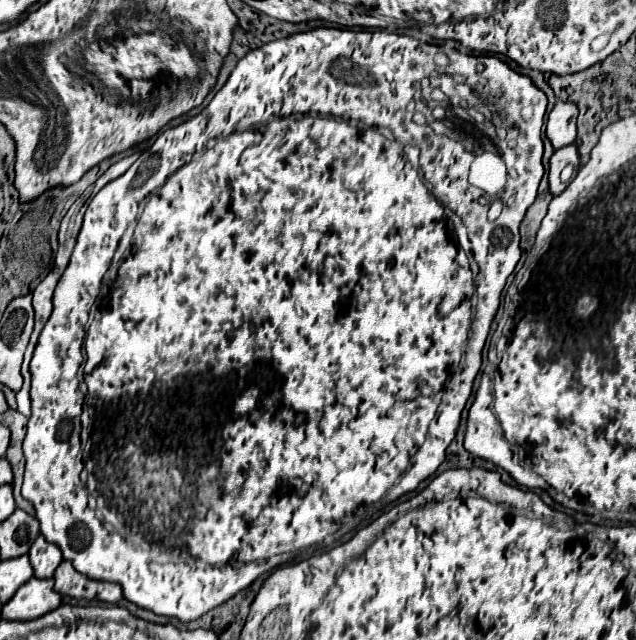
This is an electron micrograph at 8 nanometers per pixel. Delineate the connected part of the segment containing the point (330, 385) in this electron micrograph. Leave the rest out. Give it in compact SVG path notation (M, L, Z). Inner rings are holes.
M318 27L318 29L312 29L312 31L308 31L308 33L298 33L298 35L292 35L292 37L286 37L286 39L278 39L278 41L270 41L270 43L266 43L266 45L262 45L262 47L258 47L258 49L254 49L254 51L250 51L250 53L246 53L246 55L244 55L244 57L242 57L242 59L240 59L240 61L238 61L238 65L236 65L236 69L234 69L234 73L232 73L232 75L230 75L230 77L228 77L228 81L226 81L226 85L224 85L224 87L222 87L222 89L220 89L220 91L218 91L218 93L216 93L216 95L214 95L214 99L212 99L212 101L210 101L210 103L208 103L208 105L206 105L206 109L204 109L204 111L202 111L202 113L198 113L198 115L196 115L196 117L192 117L192 119L190 119L190 121L186 121L186 123L182 123L182 125L178 125L178 127L174 127L174 129L168 129L168 131L164 131L164 133L162 133L162 135L160 135L160 137L158 137L158 139L156 139L156 141L154 141L154 143L152 143L152 147L150 147L150 149L148 149L148 151L144 151L144 153L142 153L142 157L140 157L140 159L138 159L138 161L136 161L136 163L134 163L134 165L132 165L132 167L130 167L130 169L128 169L128 171L126 171L126 173L124 173L124 175L122 175L122 177L118 177L118 179L116 179L116 181L112 181L112 183L108 183L108 185L106 185L106 187L104 187L104 189L100 189L100 191L98 191L98 195L96 195L96 197L94 197L94 199L92 199L92 201L90 201L90 205L88 205L88 209L86 209L86 215L84 215L84 225L82 225L82 229L80 229L80 235L78 235L78 241L76 241L76 247L74 247L74 251L72 251L72 257L70 257L70 263L68 263L68 267L66 267L66 271L64 271L64 275L62 275L62 277L60 277L60 281L58 281L58 285L56 285L56 291L54 291L54 311L52 311L52 315L50 315L50 319L48 319L48 323L46 323L46 327L44 327L44 329L42 329L42 333L40 333L40 339L38 339L38 345L36 345L36 351L34 351L34 357L32 357L32 361L30 361L30 371L32 371L32 391L30 391L30 397L32 397L32 417L30 417L30 421L28 421L28 433L26 433L26 439L24 439L24 457L26 457L26 471L24 471L24 485L22 485L22 497L24 497L24 499L28 499L28 501L30 501L30 503L32 503L32 505L34 505L34 511L36 511L36 519L38 519L38 523L40 523L40 533L42 533L42 535L44 535L44 537L46 537L46 541L50 541L50 543L54 543L54 545L58 545L58 547L60 547L60 551L62 551L62 555L64 555L64 559L66 559L66 561L70 561L70 563L72 563L72 565L74 565L74 569L76 569L76 571L80 571L80 573L84 573L84 575L88 575L88 577L92 577L92 579L100 579L100 581L112 581L112 583L118 583L118 585L120 585L120 587L122 587L122 595L124 595L124 599L126 599L126 601L130 601L130 603L134 603L134 605L138 605L138 607L142 607L142 609L148 609L148 611L152 611L152 613L154 613L154 615L164 615L164 617L174 617L174 619L178 619L178 621L182 621L182 623L190 623L190 621L194 621L194 619L198 619L198 617L202 617L202 615L204 615L204 613L208 613L208 611L210 611L210 609L214 609L214 607L218 607L218 605L222 605L222 603L224 603L224 601L228 601L228 599L230 599L230 597L234 597L234 595L236 595L236 593L238 593L238 591L242 591L242 589L246 589L246 587L248 587L248 585L250 585L250 583L252 583L252 581L254 581L254 579L258 579L258 577L260 577L260 575L264 575L264 573L268 573L268 571L270 571L270 569L272 569L272 567L278 567L278 565L280 565L280 563L282 563L282 559L280 559L280 557L274 557L274 555L282 555L282 553L294 553L294 551L298 551L298 549L304 549L304 547L310 547L310 545L314 545L314 543L320 543L320 541L324 541L324 539L326 539L326 537L328 537L328 535L332 535L332 533L336 533L336 531L338 531L338 529L340 529L340 525L346 525L346 523L350 523L350 519L352 519L352 515L354 515L354 513L358 513L358 511L360 511L360 509L364 509L364 507L368 507L368 505L372 505L372 503L375 503L375 504L376 504L376 501L379 501L379 502L378 502L378 503L377 503L377 504L376 504L376 506L375 506L375 507L380 507L380 502L381 502L381 501L380 501L380 499L382 499L382 497L384 497L384 495L386 495L386 493L387 493L387 495L386 495L386 498L387 498L387 499L388 499L388 501L389 501L389 502L393 502L393 501L395 501L395 500L397 500L397 499L398 499L398 497L400 497L400 495L404 495L404 493L410 493L410 491L414 491L414 489L416 489L416 487L418 487L418 485L420 485L420 483L422 483L422 481L424 481L424 479L428 479L428 477L430 477L430 475L434 475L434 473L436 473L436 469L438 469L438 467L440 467L440 465L442 465L442 461L444 461L444 457L446 457L446 449L448 449L448 445L450 445L450 443L452 443L452 439L454 439L454 435L456 435L456 429L458 429L458 423L460 423L460 415L462 415L462 411L464 411L464 407L466 407L466 401L468 401L468 397L470 397L470 393L472 393L472 383L474 383L474 377L476 377L476 373L478 373L478 369L480 369L480 365L482 365L482 347L484 347L484 341L486 341L486 337L488 337L488 333L490 333L490 327L492 327L492 321L494 321L494 315L496 315L496 311L498 311L498 305L500 305L500 293L502 293L502 289L504 289L504 283L506 283L506 279L508 279L508 277L510 277L510 275L512 275L512 271L514 271L514 267L516 267L516 263L518 263L518 261L520 261L520 258L521 258L521 249L520 249L520 240L521 240L521 237L520 237L520 231L519 231L519 228L520 228L520 224L521 224L521 222L522 222L522 221L523 221L523 219L524 219L524 218L525 218L525 215L526 215L526 211L528 211L528 207L530 207L530 205L532 205L532 203L534 203L534 199L536 199L536 191L538 191L538 185L540 185L540 179L542 179L542 175L544 175L544 167L542 167L542 151L544 151L544 147L542 147L542 131L540 131L540 129L542 129L542 121L544 121L544 113L546 113L546 95L544 95L544 93L542 93L542 91L540 91L540 89L538 89L538 87L536 87L536 85L534 85L534 83L532 83L532 81L530 81L530 77L524 77L524 75L518 75L518 73L516 73L516 71L512 71L512 69L510 69L510 67L508 67L508 65L504 65L504 63L502 63L502 61L500 61L500 59L496 59L496 57L487 57L487 56L486 56L486 55L480 55L480 56L477 56L477 55L473 55L473 54L470 54L470 53L468 53L468 52L466 52L466 51L459 51L459 50L457 50L457 49L453 49L453 48L451 48L451 51L449 51L449 52L448 52L448 51L445 51L445 49L444 49L444 50L443 50L443 52L445 52L445 53L446 53L446 55L447 55L447 57L448 57L448 59L449 59L449 64L448 64L448 66L447 66L447 67L445 67L445 68L444 68L444 69L443 69L443 74L447 74L447 75L451 75L451 76L455 76L455 75L454 75L454 73L456 73L456 76L460 76L460 77L448 77L448 79L442 79L442 71L440 71L440 65L438 65L438 63L436 63L436 55L438 55L438 53L440 53L440 49L438 49L438 47L436 47L436 46L435 46L435 45L426 45L426 43L420 43L420 41L418 41L418 39L412 39L412 37L406 37L406 35L396 35L396 33L384 33L384 31L346 31L346 29L334 29L334 27ZM478 65L482 65L482 67L484 67L484 69L482 69L482 71L480 71L480 73L478 73L478 71L477 71L477 66L478 66ZM424 77L428 77L428 79L430 79L430 81L432 81L432 85L434 85L434 87L440 87L440 89L442 89L442 91L444 91L444 93L445 93L445 94L446 94L446 97L448 97L448 99L451 99L451 104L452 104L452 109L464 109L464 108L462 108L462 106L461 106L461 102L462 102L462 101L464 101L464 99L462 99L462 98L463 98L463 96L464 96L464 97L465 97L465 94L466 94L466 96L467 96L467 94L468 94L468 95L470 95L470 92L472 92L472 93L474 93L474 95L476 95L476 101L478 101L478 103L480 103L480 107L482 107L482 109L484 109L484 111L486 111L486 113L490 113L490 115L496 115L496 119L498 119L498 123L496 123L496 125L498 125L498 127L500 127L500 129L502 129L502 131L504 131L504 137L502 137L502 139L496 139L496 147L498 147L498 149L500 149L500 155L502 155L502 159L504 159L504 161L506 161L506 165L512 165L512 167L514 167L514 169L516 169L516 173L518 173L518 177L516 177L516 179L512 179L512 178L509 178L509 179L508 179L508 181L507 181L507 189L505 189L505 195L506 195L506 193L507 193L507 198L506 198L506 196L505 196L505 199L507 199L507 202L506 202L506 204L505 204L505 206L504 206L504 209L502 209L502 213L500 213L500 217L498 217L498 219L496 219L496 221L488 221L488 217L487 217L487 214L488 214L488 209L489 209L489 205L485 205L485 206L482 206L482 205L480 205L480 204L479 204L479 202L478 202L478 198L477 198L477 199L476 199L476 197L474 197L474 187L472 187L472 185L470 185L470 183L468 183L468 169L470 169L470 163L472 163L472 161L474 161L474 153L468 153L468 151L466 151L466 149L464 149L464 147L462 147L462 145L460 145L460 143L458 143L458 141L452 141L452 139L444 139L444 137L438 137L438 135L434 135L434 131L433 131L433 129L432 129L432 128L431 128L431 127L430 127L430 126L429 126L429 125L428 125L428 124L423 124L423 125L419 125L419 124L417 124L417 123L415 123L415 122L414 122L414 121L413 121L413 119L412 119L412 118L413 118L413 114L414 114L414 113L413 113L413 112L409 112L409 111L407 111L407 109L406 109L406 106L407 106L407 104L408 104L408 102L409 102L409 101L411 101L411 100L413 100L413 99L414 99L414 95L416 95L416 93L418 93L418 91L420 91L420 81L422 81L422 79L424 79ZM228 103L230 103L230 113L228 113L228 115L220 115L220 113L222 113L222 109L226 109L226 105L228 105ZM366 125L375 125L375 126L376 126L376 127L387 127L387 128L389 128L389 129L390 129L390 130L391 130L391 131L392 131L392 133L393 133L393 136L394 136L394 138L395 138L395 139L396 139L396 140L401 140L401 139L402 139L402 138L403 138L403 139L404 139L404 137L407 137L407 135L412 135L412 136L411 136L411 139L412 139L412 141L411 141L411 143L412 143L412 144L413 144L413 145L415 145L415 146L416 146L416 147L418 147L418 148L419 148L419 150L420 150L420 153L419 153L419 151L418 151L418 150L416 150L416 149L415 149L415 150L408 150L408 151L407 151L407 152L406 152L406 147L405 147L405 157L404 157L404 151L402 151L402 145L400 145L400 143L396 143L396 141L390 141L390 139L386 139L386 137L382 137L382 135L378 135L378 133L376 133L376 131L374 131L374 129L368 129L368 127L366 127ZM154 155L156 155L156 157L158 157L158 167L156 167L156 171L154 171L154 173L152 173L152 175L150 175L150 177L148 177L148 179L146 179L146 183L142 183L142 185L140 185L140 187L134 187L134 179L136 179L136 175L138 175L138 167L140 167L140 165L142 165L142 161L144 161L144 159L146 159L146 157L154 157ZM419 155L420 155L420 171L422 171L422 175L424 175L424 179L426 179L426 183L430 183L430 189L432 189L432 193L434 193L434 195L432 195L432 193L430 193L430 191L428 191L428 189L426 189L426 187L424 187L424 183L422 183L422 181L420 181L420 179L418 179L418 173L416 173L416 171L414 171L414 169L416 169L416 170L418 170L418 169L419 169ZM436 197L438 197L438 201L442 201L442 205L444 205L444 207L448 207L448 209L452 209L452 211L454 211L454 213L453 213L453 212L451 212L451 217L449 217L449 220L450 220L450 221L448 221L448 219L446 219L446 217L444 217L444 207L442 207L442 205L440 205L440 203L438 203L438 201L436 201ZM135 225L136 225L136 227L134 227L134 233L132 233L132 241L130 241L130 245L128 245L128 249L126 249L126 253L124 253L124 255L122 255L122 259L120 259L120 263L118 263L118 271L116 271L116 281L114 281L114 273L110 273L110 275L108 275L108 277L106 277L106 287L104 287L104 289L110 289L110 297L102 297L102 301L98 301L98 295L99 295L99 292L100 292L100 289L102 289L102 285L104 285L104 275L106 275L106 271L108 271L108 269L110 269L110 263L112 263L112 257L114 257L114 253L116 253L116 249L118 249L118 243L120 243L120 239L122 239L122 235L124 235L124 233L126 233L126 229L128 229L128 227L130 227L130 226L135 226ZM474 285L476 285L476 300L473 300L473 299L472 299L472 300L471 300L471 304L472 304L472 309L470 309L470 297L472 297L472 293L474 293ZM94 303L96 303L96 307L94 307L94 319L92 319L92 323L90 323L90 327L88 327L88 329L86 329L86 331L84 331L84 328L85 328L85 327L86 327L86 324L87 324L87 322L88 322L88 315L90 315L90 309L92 309L92 305L94 305ZM475 306L476 306L476 315L474 315L474 325L472 325L472 333L470 333L470 341L468 341L468 347L466 347L466 339L468 339L468 331L470 331L470 323L472 323L472 311L473 311L473 313L474 313L474 312L475 312L475 311L474 311L474 310L475 310ZM464 349L466 349L466 357L464 357L464 359L466 359L466 361L464 361L464 363L460 363L460 367L458 367L458 370L457 370L457 371L456 371L456 372L455 372L455 373L454 373L454 376L453 376L453 377L452 377L452 379L451 379L451 381L450 381L450 383L446 383L446 381L448 381L448 379L450 379L450 375L452 375L452 369L454 369L454 367L456 367L456 365L458 365L458 361L460 361L460 357L462 357L462 353L464 353ZM78 369L82 369L82 375L84 375L84 389L80 389L80 379L78 379Z

